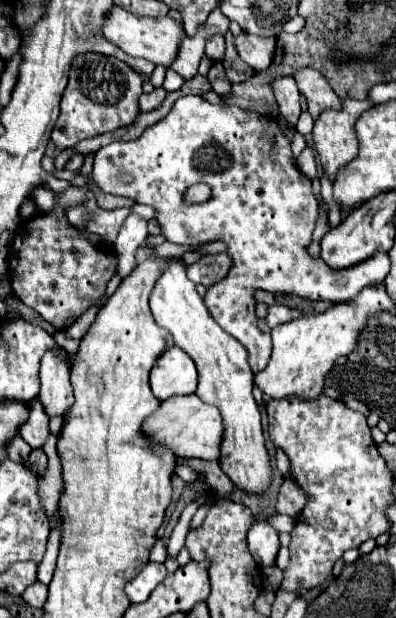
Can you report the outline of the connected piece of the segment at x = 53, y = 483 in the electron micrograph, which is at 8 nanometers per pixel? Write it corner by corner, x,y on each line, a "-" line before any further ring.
48,435
46,439
46,455
48,455
48,469
40,477
40,495
44,495
44,507
48,507
50,523
54,525
54,509
58,505
62,493
62,479
60,479
60,463
56,455
56,435

